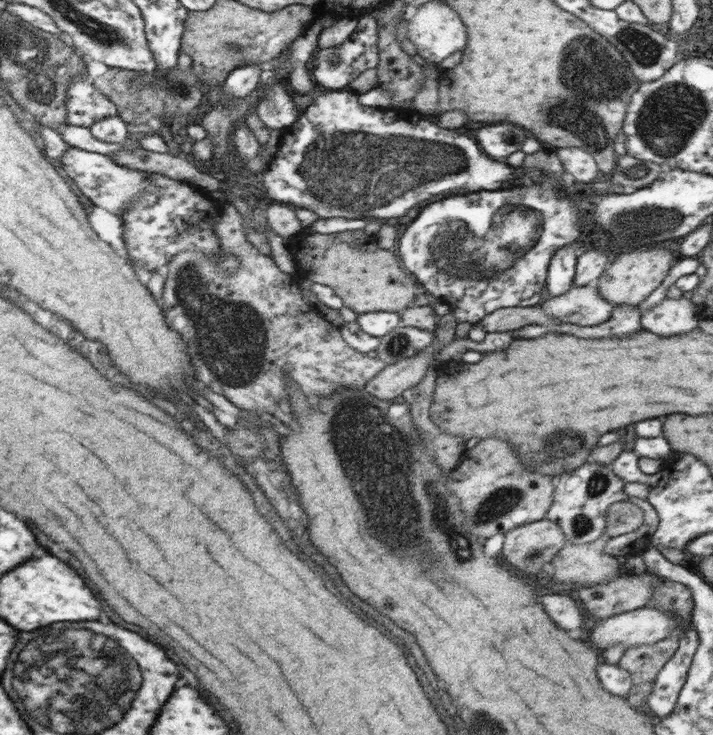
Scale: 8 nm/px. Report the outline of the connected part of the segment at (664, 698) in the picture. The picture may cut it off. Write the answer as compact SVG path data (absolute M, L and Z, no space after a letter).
M692 627L686 628L686 631L680 635L679 646L675 654L658 671L646 708L660 718L666 717L674 710L697 648L697 631Z

